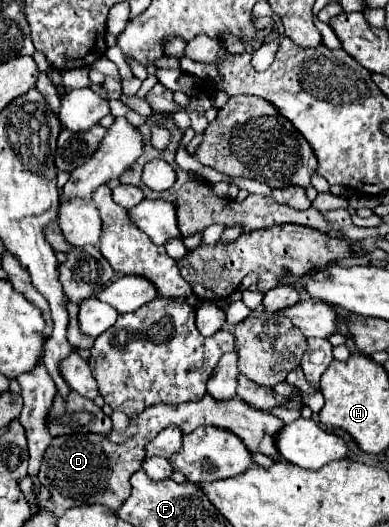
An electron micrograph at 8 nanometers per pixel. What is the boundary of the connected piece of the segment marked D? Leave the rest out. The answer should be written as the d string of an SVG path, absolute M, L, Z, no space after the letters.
M208 395L208 399L187 402L184 405L158 403L146 407L142 413L130 417L130 425L124 431L110 431L108 435L78 433L54 437L42 457L38 481L50 489L52 501L60 511L76 505L94 505L94 503L100 503L116 511L130 495L130 477L142 467L142 461L146 457L144 447L150 443L150 439L154 439L162 429L170 425L178 425L184 434L192 433L200 425L220 427L240 437L240 441L250 451L260 451L264 455L270 455L274 461L282 461L282 457L278 457L278 449L274 447L274 435L284 425L282 419L274 417L268 411L258 411L246 405L246 401L242 401L240 397L234 397L230 401L214 401L214 397Z

